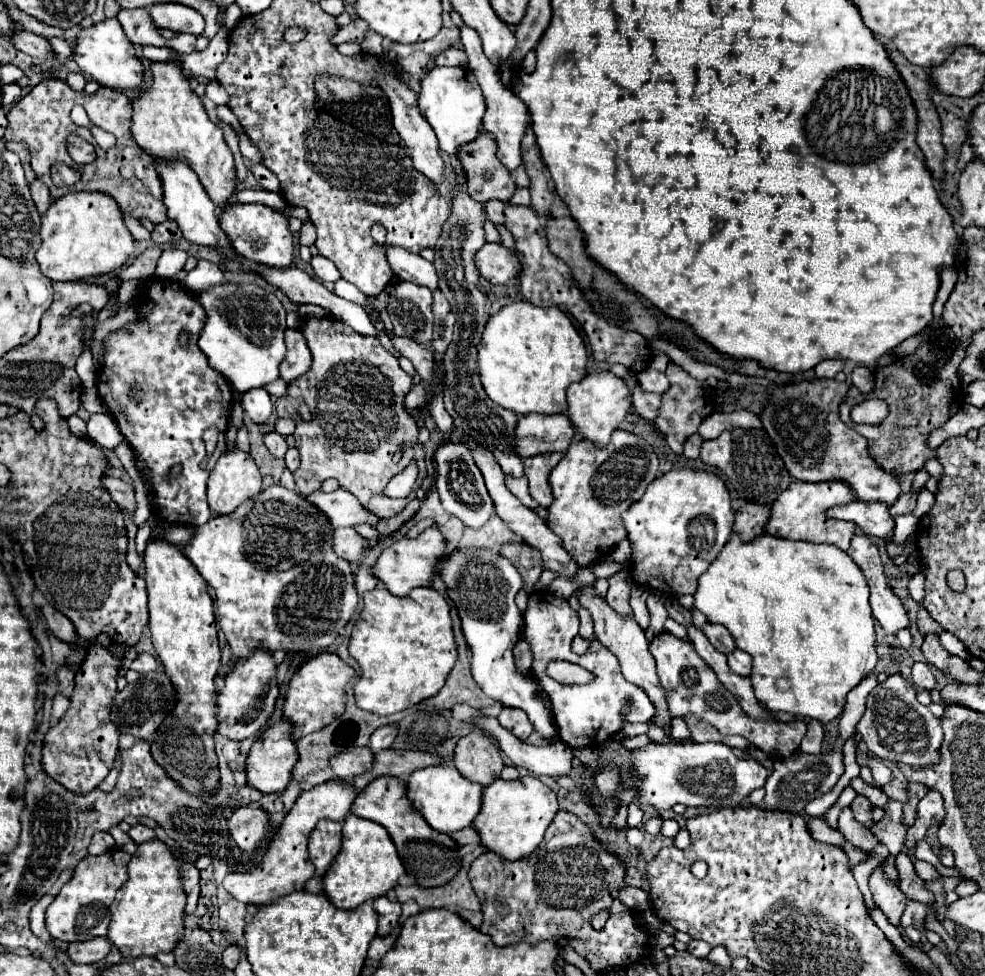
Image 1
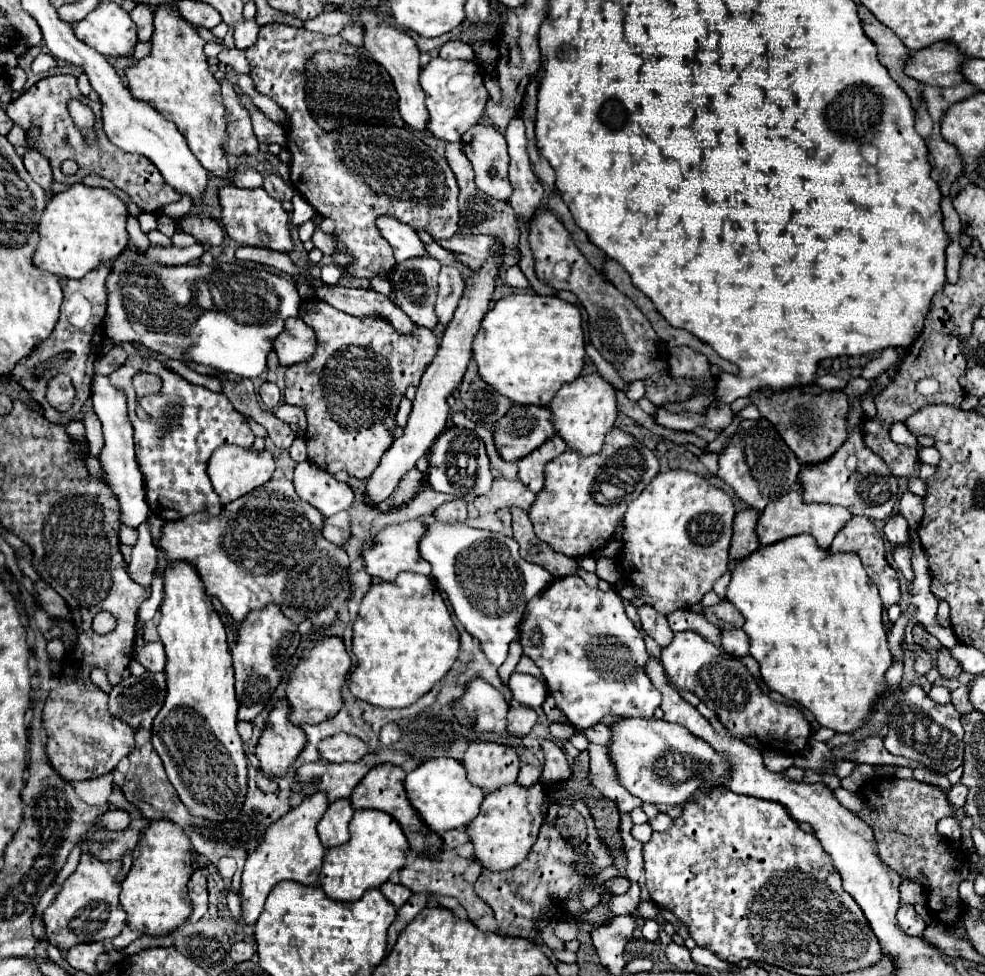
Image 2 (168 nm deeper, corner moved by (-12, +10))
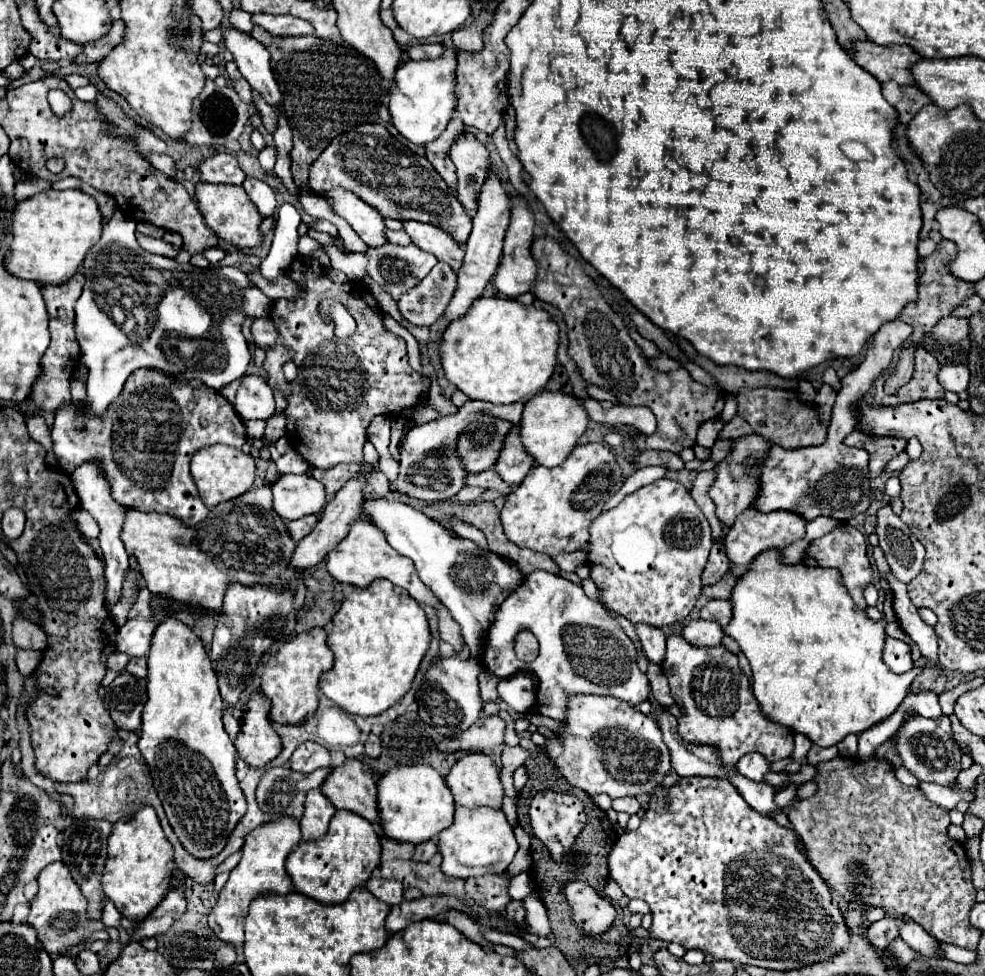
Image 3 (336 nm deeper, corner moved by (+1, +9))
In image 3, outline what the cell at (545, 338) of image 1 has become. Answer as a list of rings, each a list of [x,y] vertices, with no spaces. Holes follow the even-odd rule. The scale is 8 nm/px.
[[[477,298],[465,318],[447,326],[439,354],[447,380],[461,392],[465,392],[471,400],[513,404],[527,396],[535,396],[547,386],[557,366],[557,348],[559,326],[547,310],[521,304],[513,298]]]

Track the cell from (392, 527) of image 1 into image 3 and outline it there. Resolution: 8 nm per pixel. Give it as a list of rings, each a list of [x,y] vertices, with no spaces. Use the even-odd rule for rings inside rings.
[[[375,472],[371,478],[369,478],[369,484],[365,488],[365,494],[369,498],[387,498],[389,496],[389,480],[385,478],[383,472]]]

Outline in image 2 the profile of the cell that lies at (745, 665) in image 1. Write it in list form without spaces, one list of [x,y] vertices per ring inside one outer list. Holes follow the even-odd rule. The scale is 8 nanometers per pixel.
[[[720,629],[720,643],[728,655],[748,655],[748,637],[742,629]]]

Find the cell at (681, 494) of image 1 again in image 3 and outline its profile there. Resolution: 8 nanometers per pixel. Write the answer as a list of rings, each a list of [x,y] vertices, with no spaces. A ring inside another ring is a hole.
[[[663,478],[635,490],[633,494],[625,496],[619,506],[593,520],[589,532],[587,562],[591,568],[591,580],[601,590],[601,596],[611,610],[623,614],[631,624],[645,622],[651,626],[665,626],[687,618],[701,596],[701,570],[707,564],[713,538],[707,518],[681,482]]]

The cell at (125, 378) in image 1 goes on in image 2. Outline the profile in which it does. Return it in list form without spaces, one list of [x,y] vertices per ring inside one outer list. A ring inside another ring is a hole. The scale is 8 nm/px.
[[[140,353],[130,355],[128,363],[116,369],[116,373],[112,373],[110,379],[128,395],[128,413],[134,425],[136,463],[144,477],[146,501],[152,513],[164,521],[174,521],[196,511],[218,515],[222,511],[222,503],[210,485],[206,465],[212,451],[224,443],[244,447],[250,447],[254,443],[254,433],[250,431],[246,417],[238,413],[232,407],[232,403],[226,401],[226,397],[222,397],[222,393],[212,393],[206,387],[192,385],[178,373],[162,369],[160,361],[144,359],[140,357]],[[136,371],[156,373],[162,379],[160,393],[144,395],[140,399],[140,407],[146,411],[150,419],[140,419],[136,415],[138,397],[132,387],[132,377],[136,375]]]

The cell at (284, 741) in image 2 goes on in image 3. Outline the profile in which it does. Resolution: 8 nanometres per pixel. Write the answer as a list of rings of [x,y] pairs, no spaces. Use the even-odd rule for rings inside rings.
[[[253,694],[245,706],[243,726],[235,740],[239,756],[253,768],[265,768],[281,752],[281,738],[271,726],[269,710],[269,698]]]

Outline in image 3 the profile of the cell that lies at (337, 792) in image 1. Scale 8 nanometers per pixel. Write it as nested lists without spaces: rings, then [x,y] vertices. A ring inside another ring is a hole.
[[[279,818],[267,824],[261,824],[259,828],[251,830],[245,836],[245,842],[241,846],[241,860],[231,870],[231,876],[223,886],[217,904],[209,912],[209,926],[213,928],[217,938],[235,946],[243,944],[243,922],[245,922],[249,902],[261,894],[287,894],[293,890],[293,882],[289,880],[285,862],[291,850],[297,848],[299,842],[301,842],[299,818]]]

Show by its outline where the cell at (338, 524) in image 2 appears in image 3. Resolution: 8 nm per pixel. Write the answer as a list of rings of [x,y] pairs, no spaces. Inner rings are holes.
[[[305,516],[305,518],[299,518],[299,520],[291,520],[287,528],[289,528],[289,532],[295,540],[301,540],[313,530],[315,524],[317,524],[317,516]]]

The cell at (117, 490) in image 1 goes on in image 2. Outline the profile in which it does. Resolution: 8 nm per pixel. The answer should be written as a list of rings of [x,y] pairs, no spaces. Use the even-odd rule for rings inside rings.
[[[86,413],[84,415],[84,425],[86,425],[86,437],[88,437],[88,445],[90,445],[90,453],[94,457],[98,457],[100,449],[102,449],[102,431],[100,431],[100,419],[94,413]]]

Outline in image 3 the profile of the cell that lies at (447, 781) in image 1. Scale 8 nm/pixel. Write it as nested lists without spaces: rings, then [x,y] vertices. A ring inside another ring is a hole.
[[[429,764],[391,768],[377,782],[377,790],[379,790],[381,828],[383,836],[387,838],[393,838],[397,842],[421,844],[425,840],[435,838],[441,830],[453,824],[455,814],[453,794],[447,790],[443,776]]]

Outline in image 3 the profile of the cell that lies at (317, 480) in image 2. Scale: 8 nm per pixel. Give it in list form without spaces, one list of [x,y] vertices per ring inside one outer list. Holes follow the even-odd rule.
[[[283,474],[273,484],[273,510],[281,518],[297,520],[309,514],[321,514],[325,504],[325,486],[307,474]]]

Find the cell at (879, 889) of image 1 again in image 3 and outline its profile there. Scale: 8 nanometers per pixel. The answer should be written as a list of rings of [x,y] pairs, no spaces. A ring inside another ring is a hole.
[[[883,918],[883,920],[873,922],[869,928],[869,934],[867,934],[869,942],[877,950],[885,950],[889,946],[889,942],[897,936],[899,936],[899,920],[895,920],[895,918]]]

